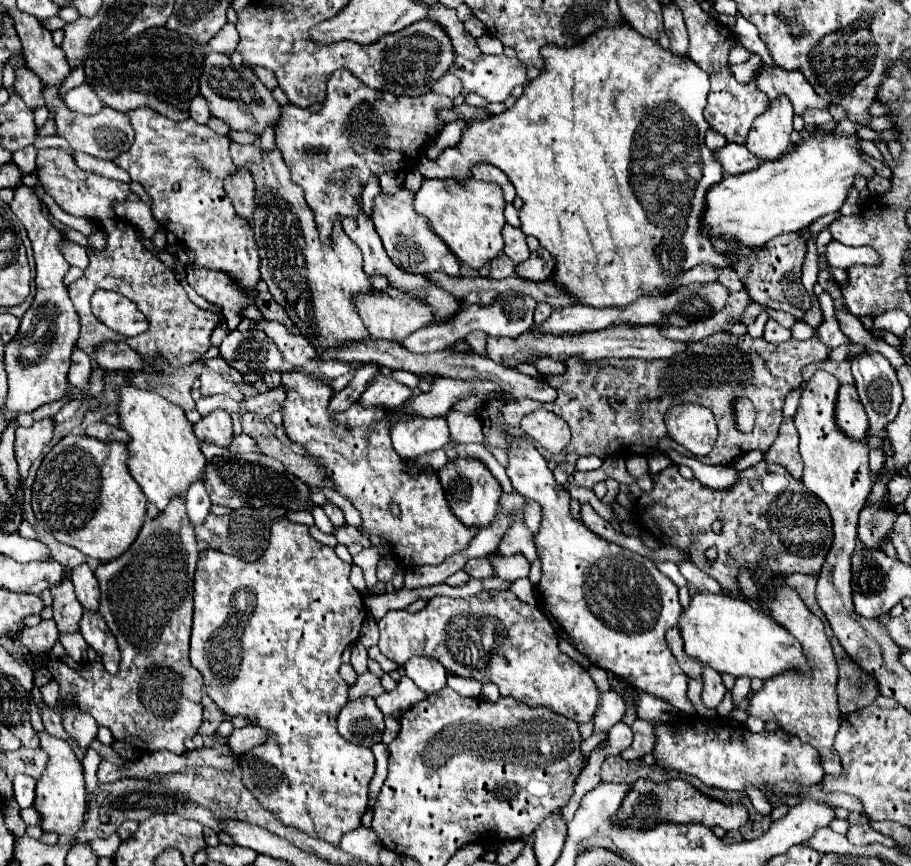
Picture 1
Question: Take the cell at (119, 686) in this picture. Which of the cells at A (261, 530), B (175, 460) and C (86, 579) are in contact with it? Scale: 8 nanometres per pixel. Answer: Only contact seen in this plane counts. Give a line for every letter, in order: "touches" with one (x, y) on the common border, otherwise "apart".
A: touches (195, 536)
B: touches (171, 498)
C: touches (99, 589)

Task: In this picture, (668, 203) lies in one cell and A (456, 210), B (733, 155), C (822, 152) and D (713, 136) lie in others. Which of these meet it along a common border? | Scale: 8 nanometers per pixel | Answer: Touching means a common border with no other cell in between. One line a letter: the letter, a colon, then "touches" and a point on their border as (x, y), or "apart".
A: touches (447, 178)
B: touches (719, 162)
C: touches (705, 198)
D: touches (705, 142)

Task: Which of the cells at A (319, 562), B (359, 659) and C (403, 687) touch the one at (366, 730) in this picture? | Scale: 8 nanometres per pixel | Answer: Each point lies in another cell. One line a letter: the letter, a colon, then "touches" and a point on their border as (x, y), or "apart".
A: touches (342, 735)
B: apart
C: touches (378, 706)

